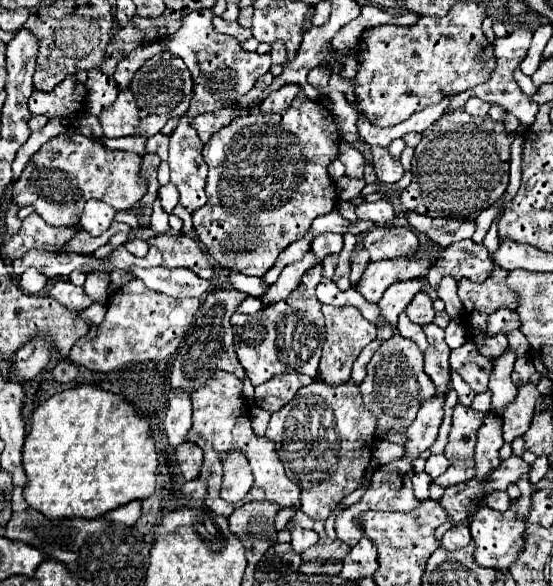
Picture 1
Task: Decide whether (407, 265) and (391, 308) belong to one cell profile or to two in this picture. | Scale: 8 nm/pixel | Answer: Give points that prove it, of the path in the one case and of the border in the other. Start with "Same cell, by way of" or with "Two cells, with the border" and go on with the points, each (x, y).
Two cells, with the border (378, 303), (384, 292), (392, 284), (411, 280), (412, 278), (423, 279)

